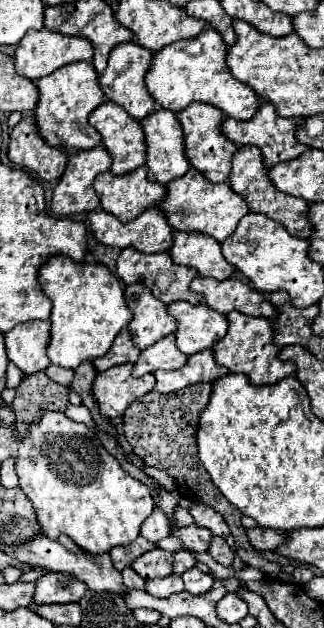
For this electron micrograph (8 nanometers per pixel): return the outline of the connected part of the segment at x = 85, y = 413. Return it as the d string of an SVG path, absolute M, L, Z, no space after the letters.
M79 404L79 406L69 406L69 408L65 410L65 414L71 416L73 420L77 420L77 422L85 422L85 424L89 424L89 426L95 426L89 410L87 410L83 404Z

